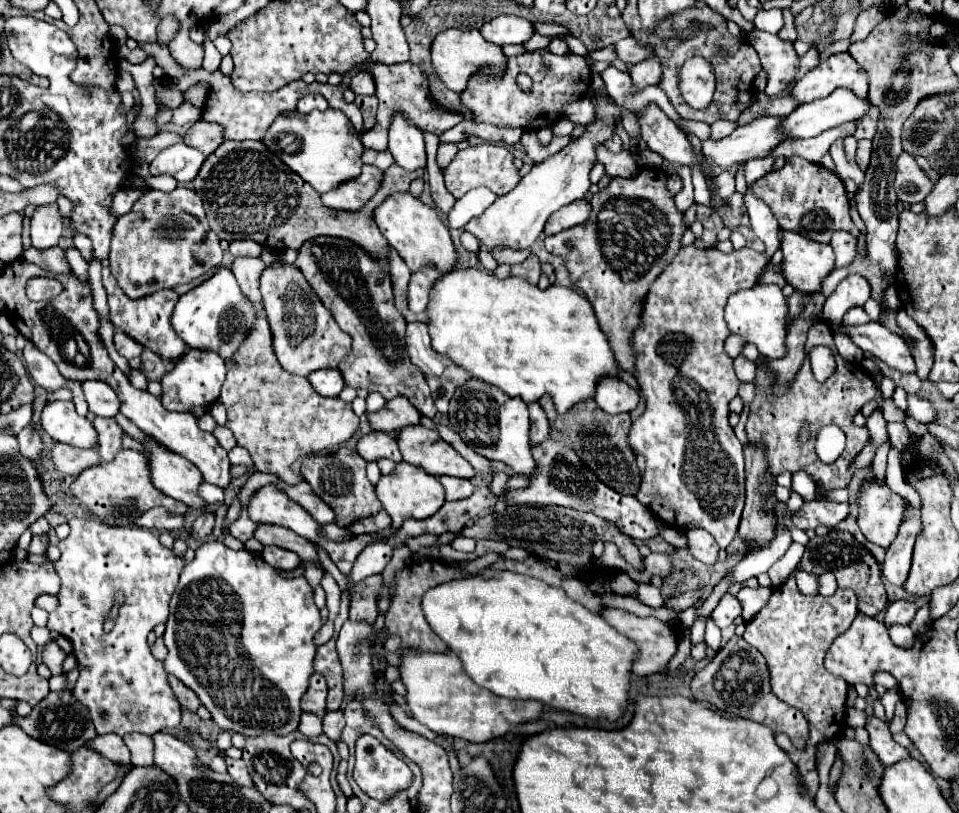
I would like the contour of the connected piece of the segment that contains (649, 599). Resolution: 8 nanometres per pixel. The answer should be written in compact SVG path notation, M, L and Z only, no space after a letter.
M639 584L637 598L639 598L641 604L645 604L649 608L661 608L663 606L663 598L661 598L659 588L655 588L651 584Z

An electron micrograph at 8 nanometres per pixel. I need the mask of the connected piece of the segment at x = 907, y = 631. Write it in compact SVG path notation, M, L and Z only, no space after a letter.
M895 624L893 628L889 628L889 636L901 648L911 648L913 640L915 640L913 630L909 626L899 626L899 624Z

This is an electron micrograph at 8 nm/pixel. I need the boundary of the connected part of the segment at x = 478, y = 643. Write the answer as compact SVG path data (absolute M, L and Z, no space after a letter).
M485 570L481 576L445 582L427 590L423 612L431 628L461 658L465 672L493 694L509 700L537 700L591 720L607 718L615 722L625 714L637 646L611 628L603 616L571 600L563 588L543 584L533 576Z

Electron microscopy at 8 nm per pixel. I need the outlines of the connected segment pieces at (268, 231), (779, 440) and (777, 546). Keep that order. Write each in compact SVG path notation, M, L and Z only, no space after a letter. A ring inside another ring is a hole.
M225 140L211 156L207 156L199 176L193 180L193 188L205 204L211 230L221 240L253 240L261 246L267 246L269 250L275 250L275 254L281 254L287 248L299 250L303 242L315 236L343 238L367 250L367 254L381 262L383 272L389 274L387 260L391 246L379 232L373 212L387 196L395 192L407 192L415 178L423 178L423 170L407 172L393 164L385 172L379 192L359 212L341 212L323 206L321 194L315 192L315 188L311 188L299 174L291 172L263 142Z
M839 354L835 358L837 358L837 370L823 384L815 380L809 360L803 360L803 366L801 366L799 374L795 376L793 384L787 388L783 398L775 398L775 406L767 406L767 428L745 428L749 442L763 442L767 446L767 462L769 462L769 468L771 468L771 472L775 476L779 472L783 472L783 470L787 470L791 474L803 470L813 478L817 488L823 488L823 490L845 488L849 484L849 480L853 478L851 472L849 472L849 466L855 460L855 456L863 450L863 446L869 442L869 430L865 426L863 428L855 426L853 424L853 416L869 400L876 401L880 406L887 423L904 422L906 419L905 414L895 406L893 399L884 399L881 396L881 391L876 386L873 386L871 374L867 374L861 366L849 364ZM805 424L809 426L809 440L807 442L797 442L797 432ZM825 424L837 424L847 436L847 446L845 446L843 454L831 466L823 464L817 458L815 448L813 448L815 434Z
M779 530L775 540L769 544L769 548L763 548L763 550L755 550L755 552L749 552L733 570L731 570L731 578L733 582L745 582L753 576L759 576L763 572L767 572L771 568L773 562L777 562L785 552L787 548L791 546L791 534L789 530Z

